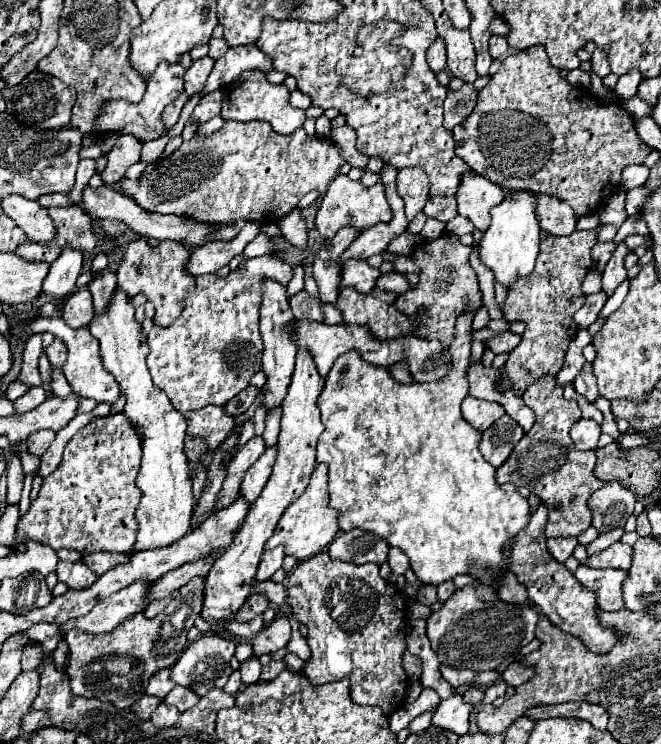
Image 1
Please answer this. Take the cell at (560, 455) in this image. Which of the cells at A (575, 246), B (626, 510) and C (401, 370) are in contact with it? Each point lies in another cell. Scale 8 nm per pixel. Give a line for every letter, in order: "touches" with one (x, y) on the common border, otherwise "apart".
A: touches (537, 380)
B: touches (588, 499)
C: apart

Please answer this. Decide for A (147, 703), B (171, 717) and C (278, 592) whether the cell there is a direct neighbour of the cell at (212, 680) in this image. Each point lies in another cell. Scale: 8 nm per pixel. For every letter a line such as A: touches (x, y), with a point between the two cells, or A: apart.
A: apart
B: apart
C: apart

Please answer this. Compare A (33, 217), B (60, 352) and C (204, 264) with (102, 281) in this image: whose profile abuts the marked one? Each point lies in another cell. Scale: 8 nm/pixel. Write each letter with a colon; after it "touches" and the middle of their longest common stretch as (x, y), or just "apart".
A: apart
B: apart
C: apart

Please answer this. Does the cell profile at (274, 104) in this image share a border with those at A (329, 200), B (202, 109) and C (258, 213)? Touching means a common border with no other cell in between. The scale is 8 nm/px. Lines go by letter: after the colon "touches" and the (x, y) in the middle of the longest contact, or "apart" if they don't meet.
A: apart
B: touches (221, 100)
C: touches (266, 122)

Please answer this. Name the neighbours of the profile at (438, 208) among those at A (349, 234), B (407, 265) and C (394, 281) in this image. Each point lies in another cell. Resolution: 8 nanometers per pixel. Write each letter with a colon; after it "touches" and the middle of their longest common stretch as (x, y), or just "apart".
A: apart
B: apart
C: apart

